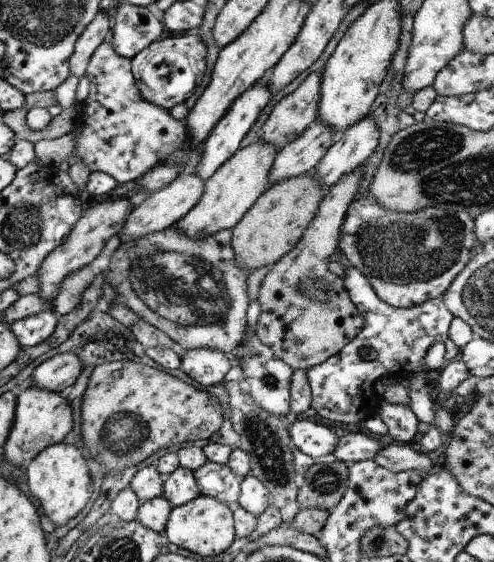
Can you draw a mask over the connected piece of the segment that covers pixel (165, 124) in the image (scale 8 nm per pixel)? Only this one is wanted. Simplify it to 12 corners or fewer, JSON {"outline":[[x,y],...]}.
{"outline":[[101,42],[72,152],[136,182],[195,169],[185,123],[139,95],[130,59]]}

